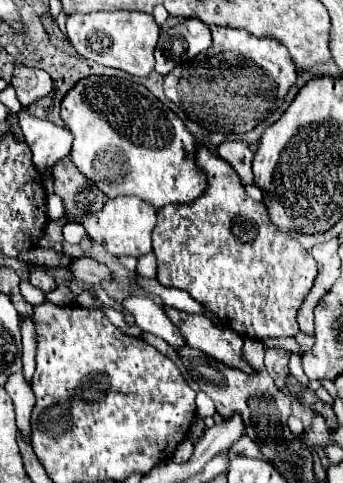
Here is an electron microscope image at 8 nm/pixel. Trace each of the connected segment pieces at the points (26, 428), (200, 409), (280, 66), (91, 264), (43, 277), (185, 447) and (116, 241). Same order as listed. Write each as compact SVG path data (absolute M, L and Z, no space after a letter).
M22 372L12 374L4 388L14 402L18 430L24 434L24 438L28 438L30 436L30 412L34 406L34 392L32 392L32 388L30 388L30 384Z
M198 392L198 396L196 396L196 414L200 418L206 418L206 416L214 416L214 412L216 412L214 402L204 392Z
M212 26L210 50L176 66L164 76L164 94L198 126L210 132L244 134L270 118L296 82L296 66L286 46L274 38L256 38L246 30Z
M88 256L76 258L76 260L70 264L68 270L70 270L76 278L80 278L82 282L86 282L86 284L102 284L102 282L112 282L112 280L114 280L112 272L110 272L104 264L92 260L92 258L88 258Z
M28 264L28 272L30 272L28 280L30 280L34 286L38 286L40 290L44 290L44 292L50 292L50 290L54 290L54 288L56 288L56 282L54 282L54 278L48 274L48 270L46 270L44 266Z
M184 440L184 442L178 446L176 454L174 454L174 462L178 462L178 464L188 462L190 456L192 456L192 452L194 452L194 444L192 444L190 440Z
M134 196L108 200L100 212L82 218L82 226L112 256L140 256L136 272L144 278L156 278L156 256L148 254L152 252L152 230L156 226L156 210L148 202Z

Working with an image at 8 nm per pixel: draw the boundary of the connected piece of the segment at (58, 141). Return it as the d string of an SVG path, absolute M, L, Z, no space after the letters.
M20 110L18 116L20 116L24 142L32 150L32 164L36 166L38 172L54 168L62 158L70 154L72 138L66 128L56 126L48 120L34 118L26 110Z

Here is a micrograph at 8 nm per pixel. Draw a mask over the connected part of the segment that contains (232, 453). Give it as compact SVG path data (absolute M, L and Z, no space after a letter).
M242 438L242 442L236 442L232 445L232 448L228 450L228 458L232 460L237 456L252 456L252 458L258 458L258 460L266 460L264 454L260 452L258 444L250 438Z

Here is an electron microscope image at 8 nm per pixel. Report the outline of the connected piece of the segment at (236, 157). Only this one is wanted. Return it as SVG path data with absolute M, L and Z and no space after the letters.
M224 142L218 146L218 154L238 172L242 184L252 184L252 150L244 142Z

